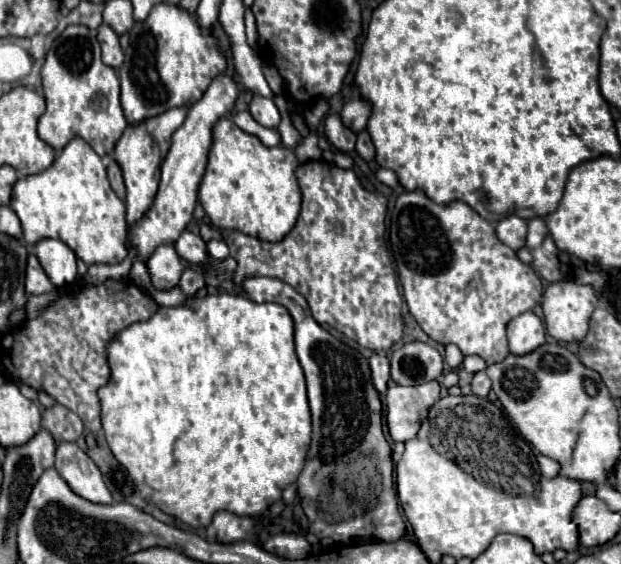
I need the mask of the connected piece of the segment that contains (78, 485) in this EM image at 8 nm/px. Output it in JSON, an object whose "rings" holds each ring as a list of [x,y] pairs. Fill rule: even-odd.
{"rings":[[[77,443],[57,445],[55,469],[79,497],[101,505],[113,503],[113,497],[103,483],[101,471],[91,461],[91,457],[79,449]]]}

